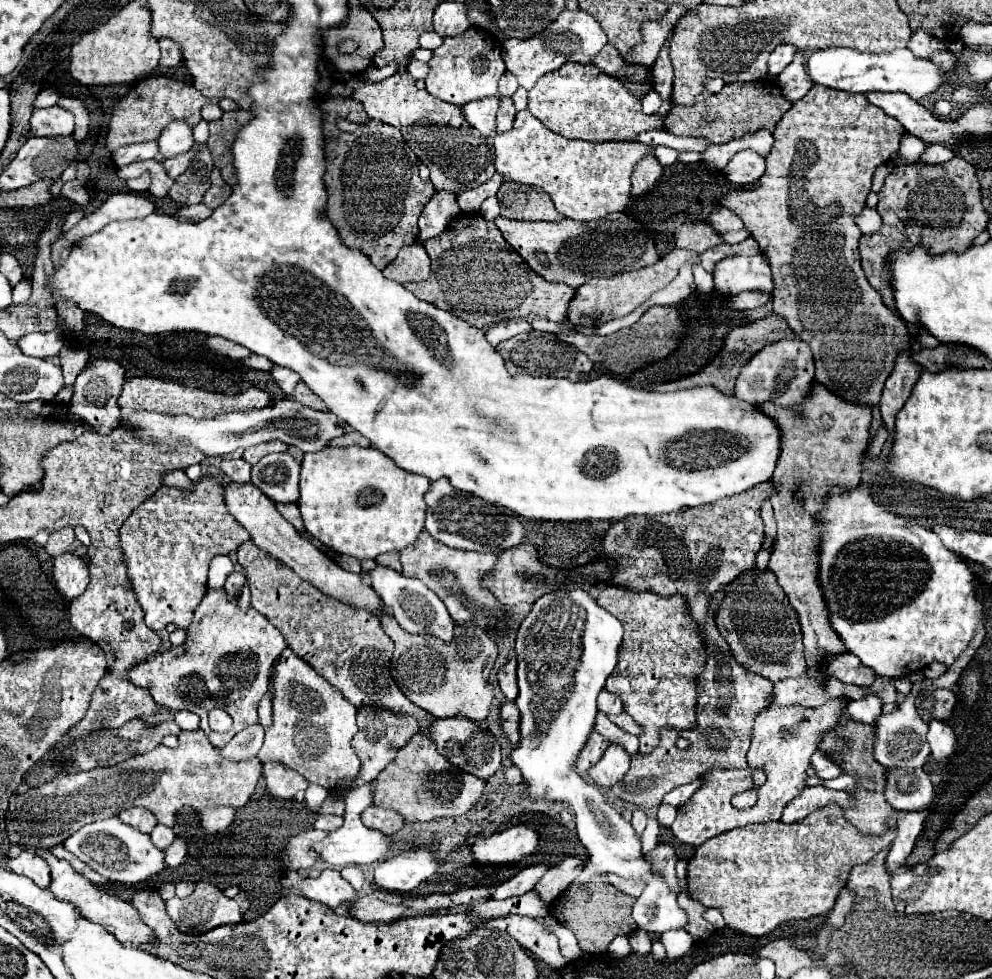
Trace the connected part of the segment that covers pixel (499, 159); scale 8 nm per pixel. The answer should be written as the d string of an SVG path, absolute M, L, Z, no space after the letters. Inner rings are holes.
M517 113L513 129L505 133L497 133L493 143L495 143L495 169L505 181L523 183L529 187L531 185L541 187L551 197L557 211L575 221L595 221L607 217L609 213L625 211L631 201L631 173L637 161L645 159L649 153L655 151L655 147L649 147L639 141L633 145L617 145L617 143L595 145L585 141L571 141L547 129L531 113Z

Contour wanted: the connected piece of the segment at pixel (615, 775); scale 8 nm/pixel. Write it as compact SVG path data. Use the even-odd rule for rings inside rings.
M609 745L601 761L593 769L589 769L589 777L599 787L611 789L625 777L627 771L629 771L629 753L619 745Z

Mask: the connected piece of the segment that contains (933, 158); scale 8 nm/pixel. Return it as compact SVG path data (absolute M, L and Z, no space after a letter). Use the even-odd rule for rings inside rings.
M927 145L925 153L921 155L923 163L943 163L943 161L951 161L955 153L951 149L945 149L943 145Z

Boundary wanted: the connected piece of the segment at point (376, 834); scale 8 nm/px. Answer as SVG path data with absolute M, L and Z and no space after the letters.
M371 782L353 789L353 793L349 793L349 797L345 797L345 823L329 833L325 837L325 841L317 843L317 853L323 861L327 861L331 867L347 867L347 865L373 865L373 863L379 863L383 861L393 843L395 843L395 837L393 835L387 835L379 829L369 829L361 823L359 819L359 811L364 810L365 808L373 804L373 793L371 793Z

